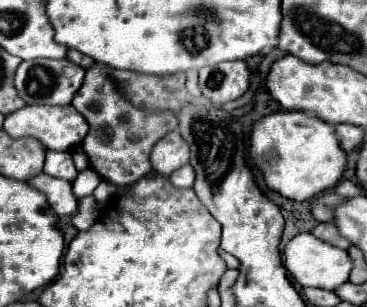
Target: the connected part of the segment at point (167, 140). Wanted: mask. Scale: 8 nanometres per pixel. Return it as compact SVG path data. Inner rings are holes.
M170 131L170 135L164 135L152 149L150 163L152 169L160 175L170 175L182 165L188 163L188 147L178 131Z

